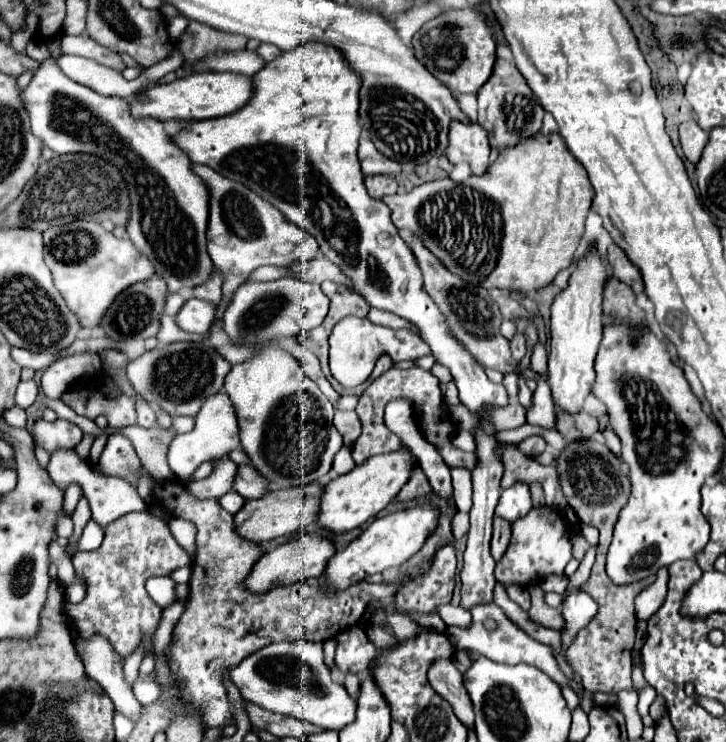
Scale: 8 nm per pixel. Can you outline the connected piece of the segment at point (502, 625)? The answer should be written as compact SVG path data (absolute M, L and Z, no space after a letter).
M484 604L480 608L472 608L472 624L468 628L460 628L460 626L448 626L446 628L446 636L450 640L450 644L456 650L468 650L474 654L480 654L492 662L500 662L500 664L530 664L536 666L538 670L546 672L554 682L558 684L566 684L564 674L560 672L554 656L552 656L552 648L546 644L536 642L534 638L530 638L524 630L520 630L504 612L500 606L492 604Z

